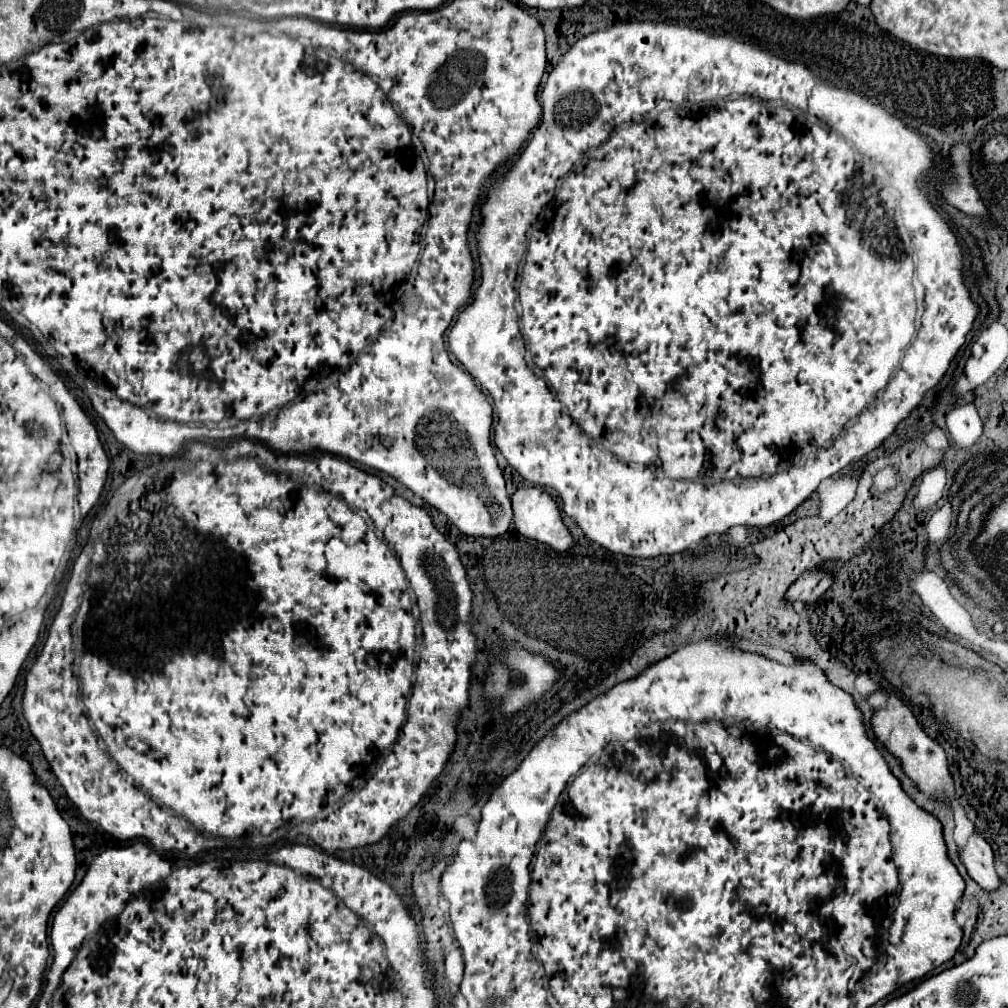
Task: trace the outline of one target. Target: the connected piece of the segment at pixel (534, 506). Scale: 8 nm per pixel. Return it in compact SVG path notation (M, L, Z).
M538 487L518 489L512 495L514 527L528 539L548 545L550 549L564 553L574 541L562 523L556 501Z

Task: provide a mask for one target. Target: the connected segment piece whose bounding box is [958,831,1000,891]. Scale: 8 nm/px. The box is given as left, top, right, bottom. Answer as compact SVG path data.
M974 831L968 837L966 847L958 849L958 857L960 857L962 865L966 867L968 875L980 887L992 891L992 889L996 889L1000 885L1000 879L998 879L998 873L996 873L994 861L992 861L992 857L994 857L992 849L978 831Z

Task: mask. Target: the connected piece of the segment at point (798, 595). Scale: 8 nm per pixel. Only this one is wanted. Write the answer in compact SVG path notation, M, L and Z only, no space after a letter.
M816 569L812 573L804 573L800 579L796 579L796 583L792 583L790 589L786 591L786 599L788 599L788 603L802 601L804 605L812 605L826 593L826 589L830 585L832 585L830 571Z

